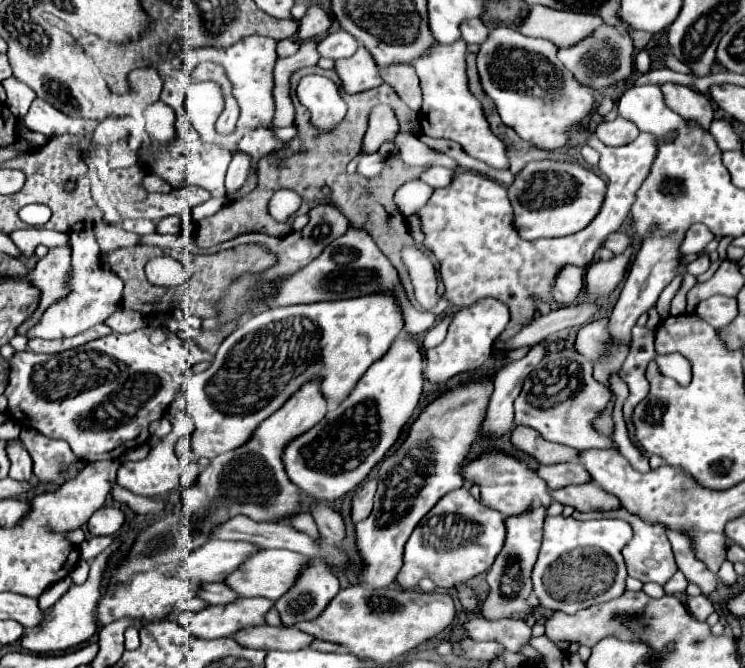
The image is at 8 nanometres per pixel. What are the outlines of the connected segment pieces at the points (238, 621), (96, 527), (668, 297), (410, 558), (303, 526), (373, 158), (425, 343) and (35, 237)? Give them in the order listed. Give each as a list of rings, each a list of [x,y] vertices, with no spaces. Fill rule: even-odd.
[[[240,598],[226,606],[208,606],[200,612],[182,612],[178,622],[192,634],[204,640],[230,636],[238,630],[266,624],[264,616],[272,608],[272,600]]]
[[[102,506],[100,510],[96,510],[90,520],[88,520],[88,530],[94,536],[112,536],[120,530],[120,526],[124,524],[124,514],[120,508],[114,506]]]
[[[683,275],[676,276],[670,284],[662,291],[656,303],[656,309],[662,320],[670,316],[670,303],[679,289],[683,280]]]
[[[458,488],[444,496],[416,526],[416,532],[412,532],[406,544],[404,566],[396,580],[402,588],[416,588],[422,578],[430,578],[438,588],[448,590],[456,582],[466,582],[476,574],[486,572],[502,550],[504,536],[504,516],[486,508],[466,488]],[[430,538],[434,538],[434,542],[430,542]]]
[[[300,512],[300,514],[292,516],[292,518],[290,518],[290,524],[292,524],[296,530],[300,530],[300,532],[306,532],[306,534],[310,534],[310,536],[318,536],[316,522],[314,522],[314,518],[312,518],[310,512]]]
[[[364,150],[358,156],[358,174],[362,176],[376,176],[382,170],[382,156],[380,154],[366,154]]]
[[[444,314],[442,320],[440,320],[434,328],[430,328],[430,330],[424,334],[424,340],[422,340],[422,352],[426,352],[428,348],[438,346],[438,344],[444,340],[444,332],[446,332],[450,320],[452,320],[452,314]]]
[[[26,228],[26,230],[14,230],[10,232],[10,238],[14,240],[14,244],[22,250],[25,256],[35,256],[35,249],[38,244],[44,244],[48,248],[60,246],[64,244],[68,238],[62,232],[54,232],[54,230],[46,230],[46,228]]]

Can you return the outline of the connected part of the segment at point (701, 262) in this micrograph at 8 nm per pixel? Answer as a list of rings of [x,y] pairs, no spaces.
[[[698,256],[696,260],[688,262],[686,272],[688,272],[688,274],[692,274],[692,276],[698,276],[698,274],[706,272],[706,270],[708,270],[708,266],[710,266],[710,258],[708,258],[708,256]]]

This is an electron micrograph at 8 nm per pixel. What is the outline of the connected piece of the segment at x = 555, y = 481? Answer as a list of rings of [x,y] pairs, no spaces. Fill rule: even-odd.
[[[578,460],[564,462],[564,464],[552,464],[552,466],[540,466],[538,474],[540,474],[540,478],[546,480],[550,490],[558,490],[558,488],[564,488],[570,484],[592,482],[592,478],[588,476],[588,470]]]

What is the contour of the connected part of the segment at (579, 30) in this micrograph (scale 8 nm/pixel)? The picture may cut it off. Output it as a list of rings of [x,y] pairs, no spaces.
[[[532,6],[528,18],[518,26],[518,32],[524,36],[546,38],[562,48],[570,48],[602,24],[604,20],[600,20],[600,16],[554,10],[548,6]]]

